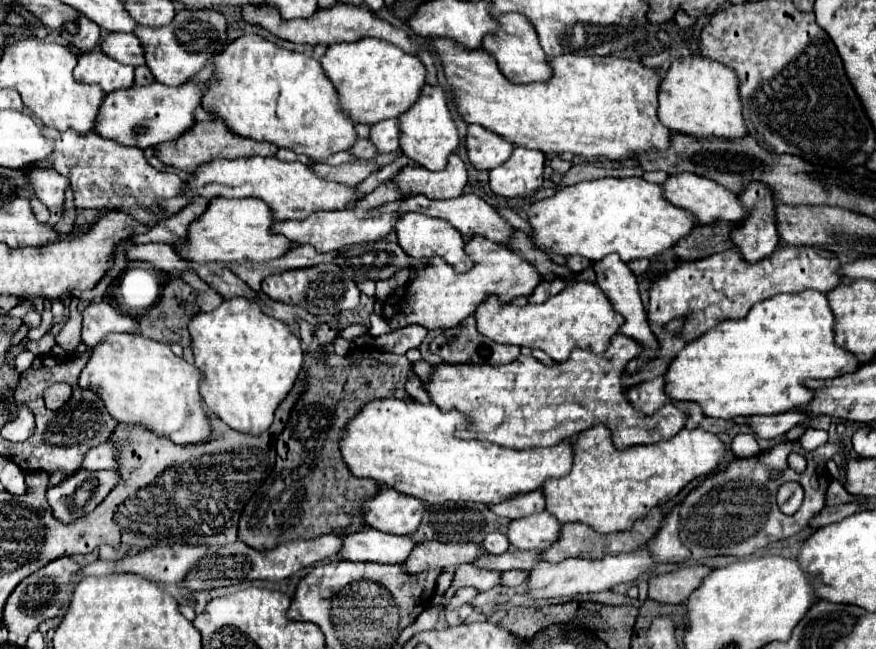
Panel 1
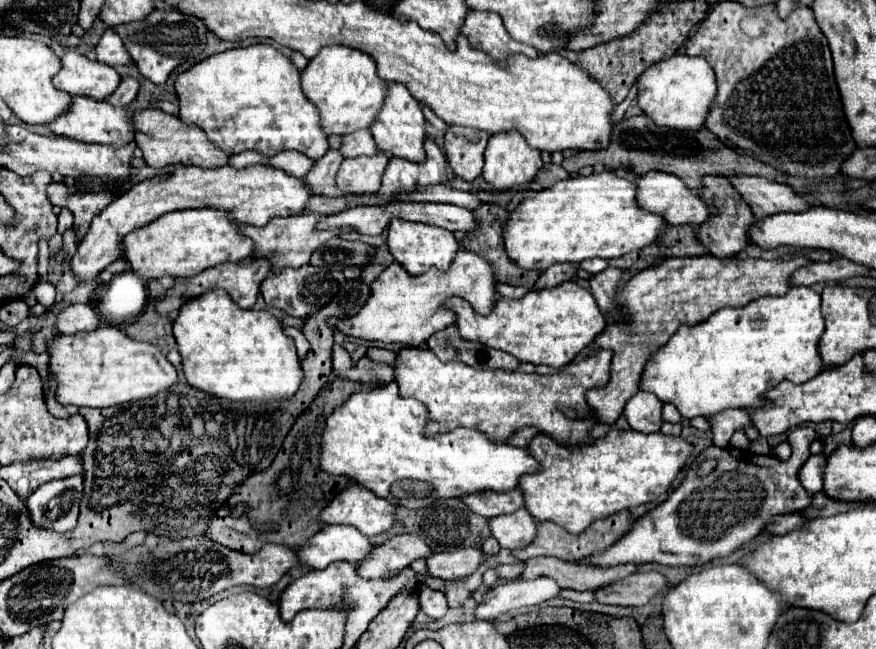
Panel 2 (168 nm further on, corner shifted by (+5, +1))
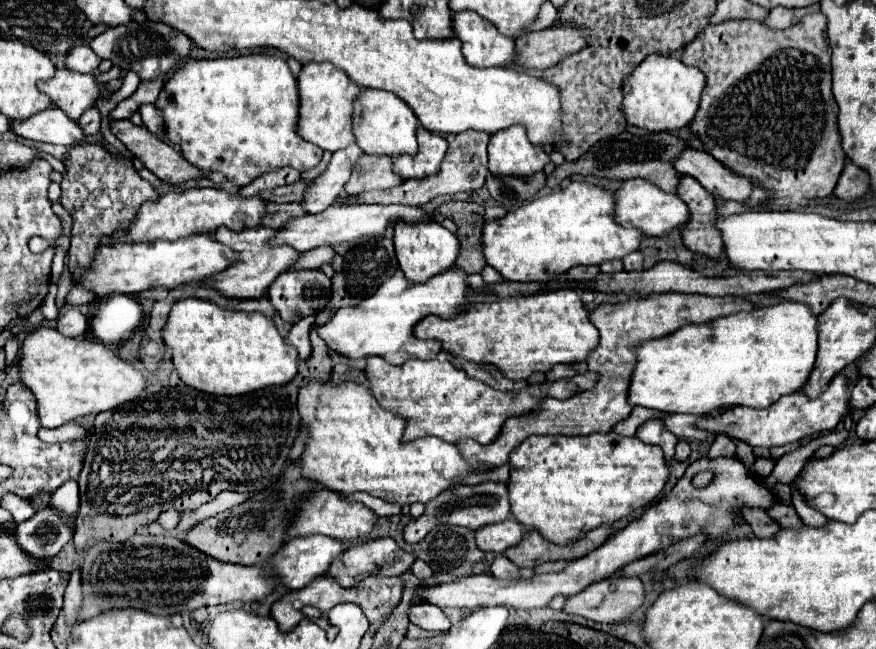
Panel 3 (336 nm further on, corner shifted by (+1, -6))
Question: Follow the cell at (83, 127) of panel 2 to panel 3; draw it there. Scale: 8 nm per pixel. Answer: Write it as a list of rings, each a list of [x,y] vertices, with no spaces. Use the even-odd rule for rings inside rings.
[[[49,108],[23,122],[11,122],[11,130],[29,140],[61,146],[71,146],[79,144],[81,140],[87,140],[87,134],[79,126],[79,122],[69,118],[59,108]]]

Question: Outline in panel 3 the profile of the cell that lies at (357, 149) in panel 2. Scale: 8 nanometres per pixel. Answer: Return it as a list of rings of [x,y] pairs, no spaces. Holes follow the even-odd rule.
[[[351,144],[351,146],[343,148],[343,150],[333,152],[329,168],[319,178],[315,178],[311,182],[311,186],[309,186],[307,194],[305,194],[303,208],[309,214],[319,214],[327,206],[331,206],[331,202],[335,200],[335,196],[339,196],[343,192],[343,186],[349,180],[355,162],[363,154],[365,152],[357,144]]]

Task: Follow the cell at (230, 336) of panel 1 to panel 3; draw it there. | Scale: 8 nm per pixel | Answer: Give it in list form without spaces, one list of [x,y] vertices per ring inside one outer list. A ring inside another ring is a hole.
[[[199,298],[179,300],[165,324],[165,344],[171,348],[171,358],[175,370],[179,372],[179,378],[195,390],[217,396],[241,396],[267,386],[285,386],[297,376],[297,348],[285,344],[273,320],[261,312],[225,310],[209,300]]]

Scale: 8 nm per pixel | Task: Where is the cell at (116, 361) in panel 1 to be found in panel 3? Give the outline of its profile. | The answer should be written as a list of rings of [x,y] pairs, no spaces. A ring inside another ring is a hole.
[[[41,326],[39,330],[27,334],[19,356],[19,366],[21,366],[21,382],[35,394],[41,426],[45,428],[57,428],[71,420],[93,418],[99,412],[113,410],[125,402],[139,398],[141,392],[149,386],[145,376],[131,362],[119,358],[119,354],[107,344],[87,338],[67,338],[59,334],[55,328],[47,326]]]

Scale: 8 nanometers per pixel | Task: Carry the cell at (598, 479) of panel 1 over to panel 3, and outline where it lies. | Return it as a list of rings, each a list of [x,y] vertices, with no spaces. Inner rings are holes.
[[[617,432],[589,434],[589,436],[529,436],[511,454],[509,500],[513,516],[527,530],[541,532],[553,544],[571,544],[589,530],[601,524],[613,524],[659,498],[667,480],[669,464],[663,450],[653,444],[643,444],[635,436],[621,436]]]

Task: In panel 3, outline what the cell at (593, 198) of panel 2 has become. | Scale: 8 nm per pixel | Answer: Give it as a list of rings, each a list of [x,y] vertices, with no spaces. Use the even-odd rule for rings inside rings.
[[[571,182],[567,188],[541,196],[521,208],[509,212],[501,220],[485,222],[485,258],[509,282],[545,282],[565,274],[573,266],[599,266],[607,260],[621,260],[639,250],[643,232],[639,228],[623,228],[615,220],[615,192],[591,182]]]

